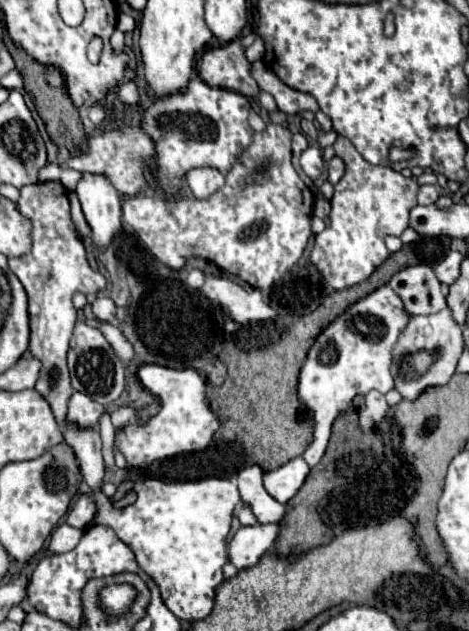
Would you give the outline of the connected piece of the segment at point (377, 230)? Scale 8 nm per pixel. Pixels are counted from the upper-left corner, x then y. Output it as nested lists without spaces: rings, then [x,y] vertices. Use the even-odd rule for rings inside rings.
[[[337,136],[333,148],[345,162],[345,174],[335,184],[335,194],[331,198],[331,224],[315,236],[307,264],[317,268],[327,288],[343,290],[369,278],[373,270],[387,260],[389,250],[385,246],[385,238],[401,236],[401,232],[409,226],[409,212],[417,204],[415,196],[419,184],[413,178],[405,178],[401,172],[395,172],[391,166],[369,164],[345,136]]]

